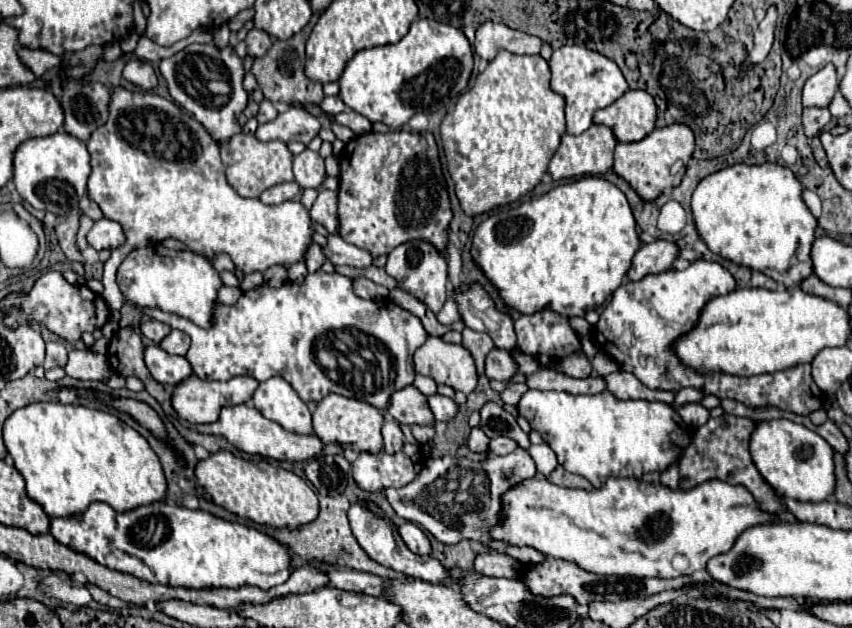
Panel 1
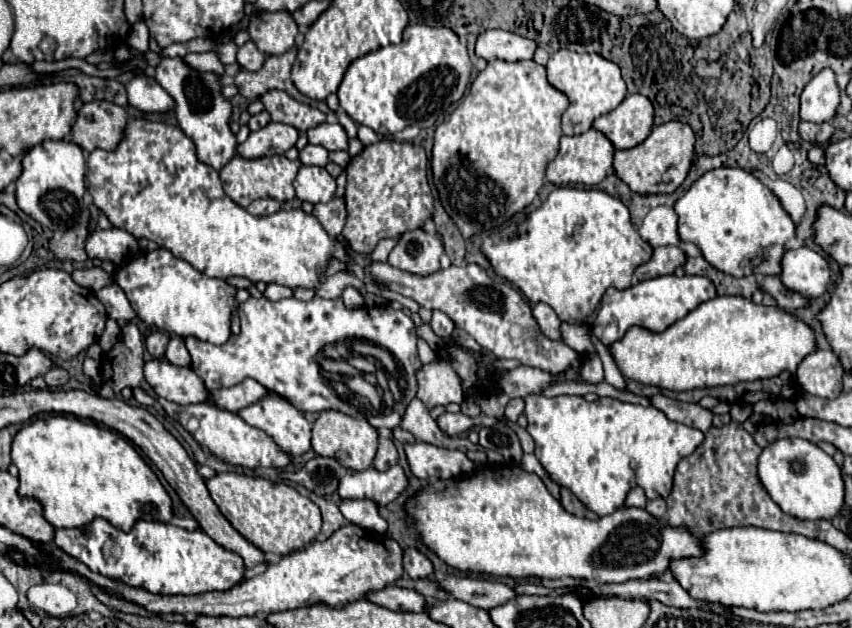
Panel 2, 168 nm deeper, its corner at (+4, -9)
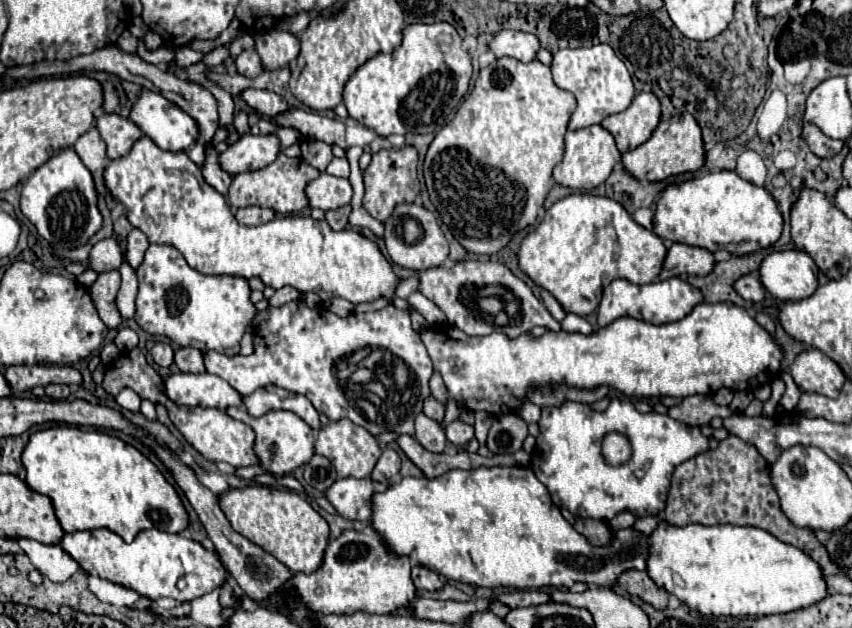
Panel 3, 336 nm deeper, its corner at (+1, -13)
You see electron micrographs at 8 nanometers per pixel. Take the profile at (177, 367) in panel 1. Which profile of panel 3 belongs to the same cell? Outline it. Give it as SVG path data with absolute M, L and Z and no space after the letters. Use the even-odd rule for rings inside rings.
M171 373L167 377L163 377L163 385L165 385L165 395L177 403L177 405L185 405L185 407L215 407L219 411L225 411L227 407L241 407L241 395L221 377L211 375L211 373Z

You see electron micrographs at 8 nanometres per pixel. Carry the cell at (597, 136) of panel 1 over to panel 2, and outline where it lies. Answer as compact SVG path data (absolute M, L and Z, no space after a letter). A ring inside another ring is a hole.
M588 129L580 135L564 135L560 139L560 151L556 159L548 163L546 179L554 185L598 185L612 169L612 157L614 145L598 129Z

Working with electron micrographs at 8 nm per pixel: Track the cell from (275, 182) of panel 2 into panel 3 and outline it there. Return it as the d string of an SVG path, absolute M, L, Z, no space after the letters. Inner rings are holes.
M279 153L279 157L263 169L233 175L233 181L231 181L231 187L227 193L227 201L235 209L257 205L257 207L269 207L281 215L293 215L293 213L299 213L303 207L307 207L305 185L309 181L317 179L317 175L321 175L321 173L315 167L311 167L305 159L301 159L301 157L289 159L283 153Z

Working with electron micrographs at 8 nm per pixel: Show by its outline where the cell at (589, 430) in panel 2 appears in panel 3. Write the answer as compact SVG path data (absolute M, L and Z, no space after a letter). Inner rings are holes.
M611 399L609 407L603 413L593 411L587 403L565 401L559 407L541 409L537 447L533 453L531 469L537 475L537 479L541 479L541 483L545 483L545 487L553 495L553 503L567 507L573 515L591 517L599 521L611 521L621 511L633 511L637 517L661 515L665 509L665 499L667 499L669 479L673 475L673 469L685 459L691 459L693 455L707 451L707 449L709 449L707 437L701 433L699 427L689 427L685 423L673 421L669 415L639 413L629 399ZM609 433L621 433L623 437L629 439L633 447L631 459L619 467L605 463L603 453L601 453L601 443L605 435ZM635 467L641 467L645 471L645 483L633 475Z

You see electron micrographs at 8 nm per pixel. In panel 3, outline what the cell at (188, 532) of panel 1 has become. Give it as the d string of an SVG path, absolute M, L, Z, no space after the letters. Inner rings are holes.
M109 529L65 533L61 547L81 565L85 573L97 573L101 579L133 589L151 601L159 597L171 597L179 603L193 601L221 587L229 577L223 561L213 551L207 551L193 539L159 529L145 529L131 543L125 543Z

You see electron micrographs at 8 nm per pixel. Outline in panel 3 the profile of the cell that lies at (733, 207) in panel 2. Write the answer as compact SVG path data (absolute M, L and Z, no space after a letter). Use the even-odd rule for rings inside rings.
M717 171L717 173L709 173L705 177L699 177L695 181L669 185L663 191L663 197L657 201L655 215L657 215L655 233L661 239L669 239L673 243L685 243L691 247L703 247L711 253L719 251L725 245L741 243L741 255L749 255L749 253L767 249L773 243L777 243L781 237L781 231L783 231L783 217L781 217L781 211L779 211L775 199L771 197L771 193L765 187L757 187L757 185L741 179L735 171Z

